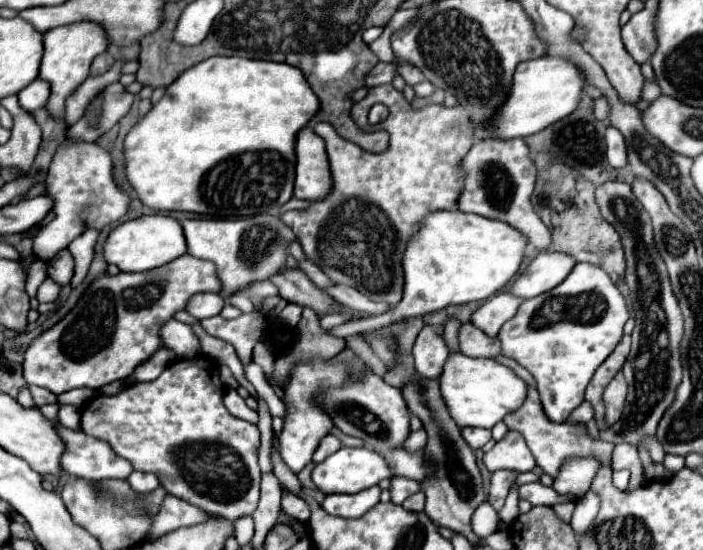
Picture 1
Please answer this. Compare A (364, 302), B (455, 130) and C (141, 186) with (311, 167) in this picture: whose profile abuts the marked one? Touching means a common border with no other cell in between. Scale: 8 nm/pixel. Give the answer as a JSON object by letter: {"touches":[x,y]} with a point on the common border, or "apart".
{"A":"apart","B":{"touches":[328,164]},"C":{"touches":[295,158]}}

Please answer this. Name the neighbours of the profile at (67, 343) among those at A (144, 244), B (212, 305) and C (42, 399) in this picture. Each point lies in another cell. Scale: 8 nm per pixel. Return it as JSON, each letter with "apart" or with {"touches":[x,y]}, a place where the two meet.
{"A":{"touches":[154,267]},"B":{"touches":[196,293]},"C":{"touches":[44,388]}}

